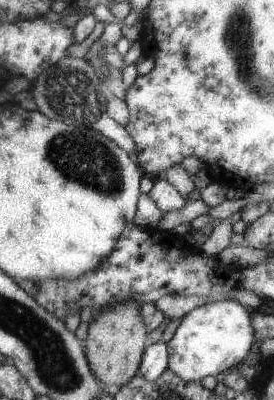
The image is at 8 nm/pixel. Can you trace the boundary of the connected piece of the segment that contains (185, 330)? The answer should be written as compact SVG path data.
M234 299L206 301L180 319L165 344L167 368L182 381L199 381L207 375L218 377L232 369L250 349L253 329L248 321L248 313Z

